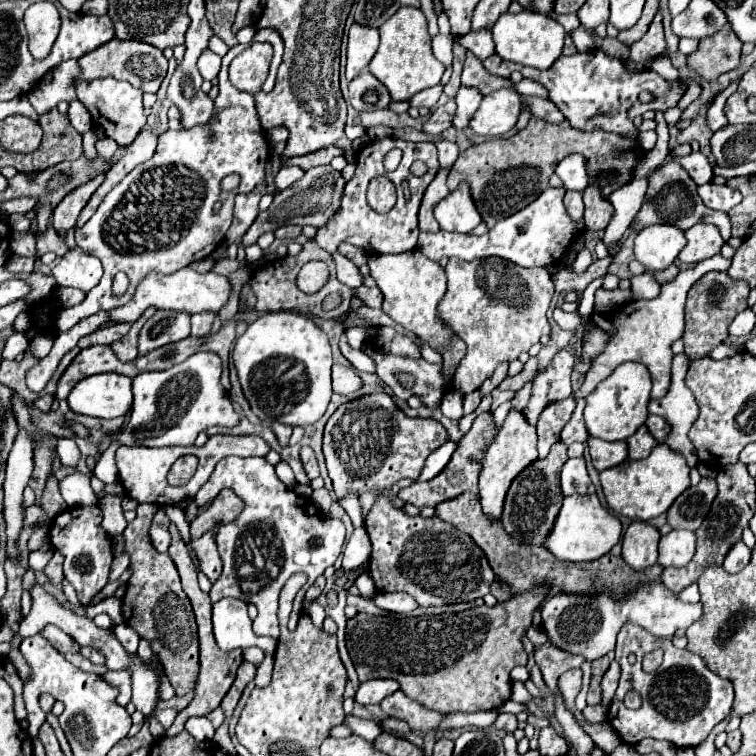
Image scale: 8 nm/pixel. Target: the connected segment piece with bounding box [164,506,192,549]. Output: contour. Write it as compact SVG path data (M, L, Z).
M165 506L164 511L169 517L170 521L176 525L179 532L181 533L184 543L190 549L192 544L192 540L190 538L190 527L183 511L177 506Z

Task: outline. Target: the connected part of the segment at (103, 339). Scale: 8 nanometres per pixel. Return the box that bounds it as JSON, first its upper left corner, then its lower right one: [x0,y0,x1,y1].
[79,325,131,349]

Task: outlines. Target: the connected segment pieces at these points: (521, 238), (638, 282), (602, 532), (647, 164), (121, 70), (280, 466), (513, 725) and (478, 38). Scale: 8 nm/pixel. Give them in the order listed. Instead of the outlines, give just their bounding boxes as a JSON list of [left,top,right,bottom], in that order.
[[417,187,585,267],[631,271,661,299],[545,495,621,561],[633,111,670,178],[79,39,167,93],[275,459,295,489],[493,713,517,733],[455,31,495,61]]

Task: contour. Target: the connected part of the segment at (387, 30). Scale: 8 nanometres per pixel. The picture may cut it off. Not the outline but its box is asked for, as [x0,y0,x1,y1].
[369,7,445,101]

